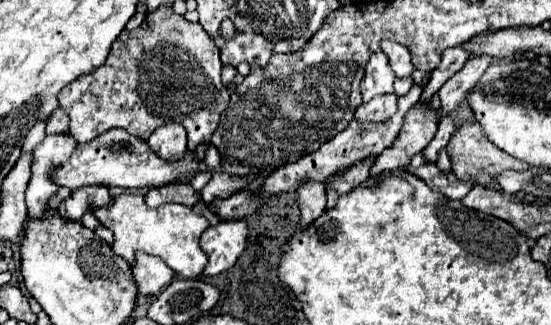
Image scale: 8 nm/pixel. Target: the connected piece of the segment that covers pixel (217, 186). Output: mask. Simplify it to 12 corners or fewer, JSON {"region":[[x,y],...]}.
{"region":[[216,172],[200,198],[208,204],[214,196],[230,196],[244,188],[248,178],[234,180]]}

